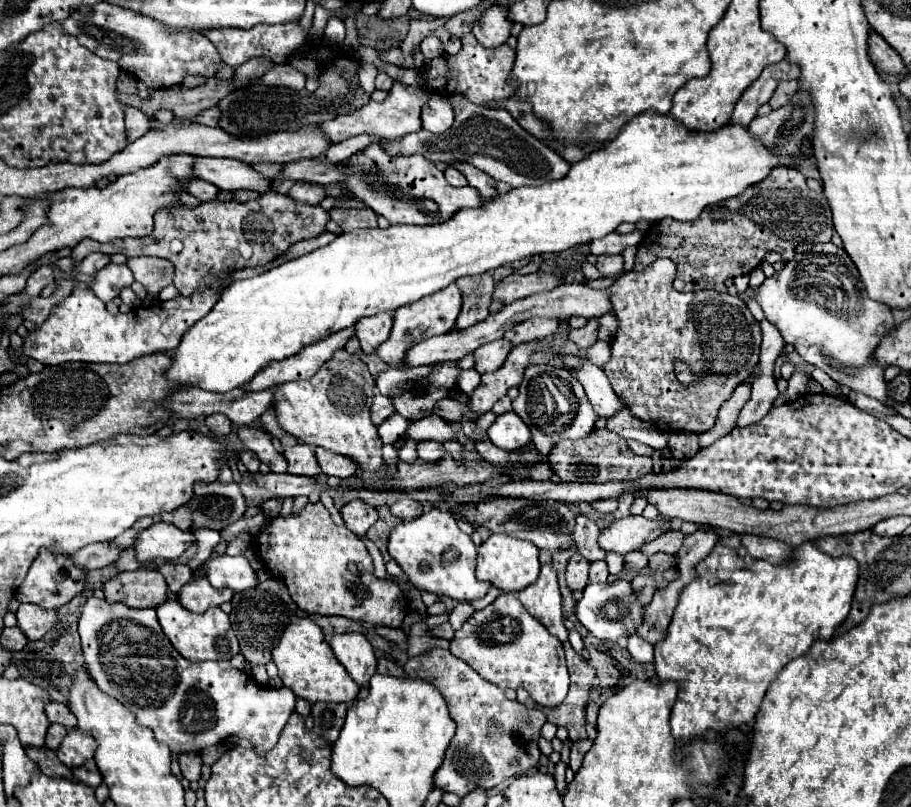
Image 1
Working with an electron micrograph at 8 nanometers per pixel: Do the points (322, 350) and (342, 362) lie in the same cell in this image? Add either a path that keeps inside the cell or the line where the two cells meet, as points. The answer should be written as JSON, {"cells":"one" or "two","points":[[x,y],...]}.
{"cells":"two","points":[[274,388],[283,383],[310,380],[326,362],[329,362],[334,357],[338,350],[345,348]]}

